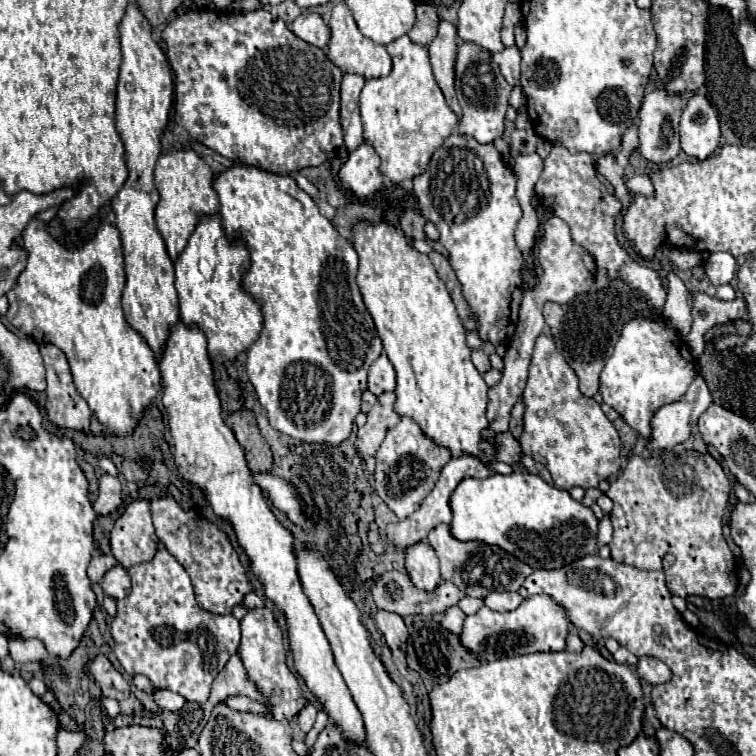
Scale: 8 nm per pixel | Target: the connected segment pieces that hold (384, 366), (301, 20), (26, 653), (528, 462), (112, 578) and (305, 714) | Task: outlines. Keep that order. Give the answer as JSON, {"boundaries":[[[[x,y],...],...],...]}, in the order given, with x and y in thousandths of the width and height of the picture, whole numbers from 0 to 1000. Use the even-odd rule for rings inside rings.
{"boundaries":[[[[503,468],[503,474],[489,484],[487,495],[487,516],[495,524],[503,524],[505,519],[521,519],[524,513],[524,495],[511,468]]],[[[399,16],[384,34],[384,40],[399,50],[402,56],[418,61],[418,63],[431,63],[437,56],[437,37],[429,32],[423,19],[418,16]]],[[[13,844],[13,868],[19,876],[56,876],[61,873],[66,865],[61,860],[58,852],[53,852],[50,847],[32,847],[32,844]]],[[[690,603],[690,616],[701,624],[701,627],[709,627],[709,630],[714,630],[722,640],[728,640],[728,643],[733,643],[733,638],[730,638],[730,630],[728,630],[728,624],[717,616],[717,614],[712,614],[712,611],[706,611],[701,603]]],[[[153,746],[148,754],[143,754],[138,759],[132,775],[151,794],[161,794],[172,783],[172,762],[169,762],[169,757],[159,746]]],[[[415,929],[399,937],[399,942],[394,944],[394,958],[397,958],[397,966],[399,966],[399,968],[413,966],[415,952],[418,952],[418,942],[421,942],[421,937],[418,937],[418,931],[415,931]]]]}

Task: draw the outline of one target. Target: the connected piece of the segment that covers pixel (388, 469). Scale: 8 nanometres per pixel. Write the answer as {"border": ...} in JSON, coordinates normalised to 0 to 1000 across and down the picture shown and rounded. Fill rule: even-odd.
{"border":[[[532,553],[529,561],[511,574],[505,590],[497,598],[497,651],[513,667],[513,672],[529,688],[534,688],[537,683],[550,677],[550,672],[556,672],[566,651],[571,651],[582,630],[582,622],[593,614],[593,608],[593,593],[579,590],[566,577],[561,577],[556,563],[545,553]]]}

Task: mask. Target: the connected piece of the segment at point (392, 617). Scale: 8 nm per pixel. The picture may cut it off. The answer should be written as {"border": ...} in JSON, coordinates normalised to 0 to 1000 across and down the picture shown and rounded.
{"border":[[[500,807],[495,820],[497,820],[500,833],[508,839],[511,852],[516,854],[516,860],[519,862],[529,860],[529,854],[540,844],[540,833],[534,828],[534,820],[526,812],[519,812],[519,810],[511,810],[511,807]]]}

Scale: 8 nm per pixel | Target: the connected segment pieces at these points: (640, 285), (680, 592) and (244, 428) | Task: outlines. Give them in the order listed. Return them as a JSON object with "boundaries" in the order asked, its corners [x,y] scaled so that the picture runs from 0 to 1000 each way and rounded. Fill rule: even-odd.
{"boundaries":[[[[730,193],[720,214],[720,228],[709,241],[709,257],[714,254],[720,270],[728,272],[738,288],[751,294],[759,320],[772,325],[786,339],[788,352],[804,357],[804,365],[817,365],[828,370],[831,376],[836,376],[836,381],[854,389],[860,405],[876,407],[881,397],[881,384],[876,381],[870,362],[862,354],[839,347],[831,333],[825,333],[815,320],[812,286],[820,280],[820,267],[810,257],[804,257],[802,249],[794,243],[788,233],[786,209],[775,201],[757,204],[746,193]],[[786,241],[791,241],[791,246]]],[[[881,595],[862,606],[836,603],[820,630],[807,638],[802,656],[812,664],[807,677],[812,706],[810,717],[804,720],[810,741],[841,749],[847,754],[878,754],[884,780],[899,791],[955,791],[971,786],[976,770],[971,754],[971,733],[955,709],[955,685],[963,672],[966,638],[955,616],[939,601],[929,603],[923,598]]],[[[320,540],[315,545],[307,545],[299,553],[302,566],[310,571],[312,582],[317,585],[328,619],[333,624],[357,624],[360,622],[360,598],[354,585],[349,582],[349,577],[341,569],[339,553],[331,542]]]]}

